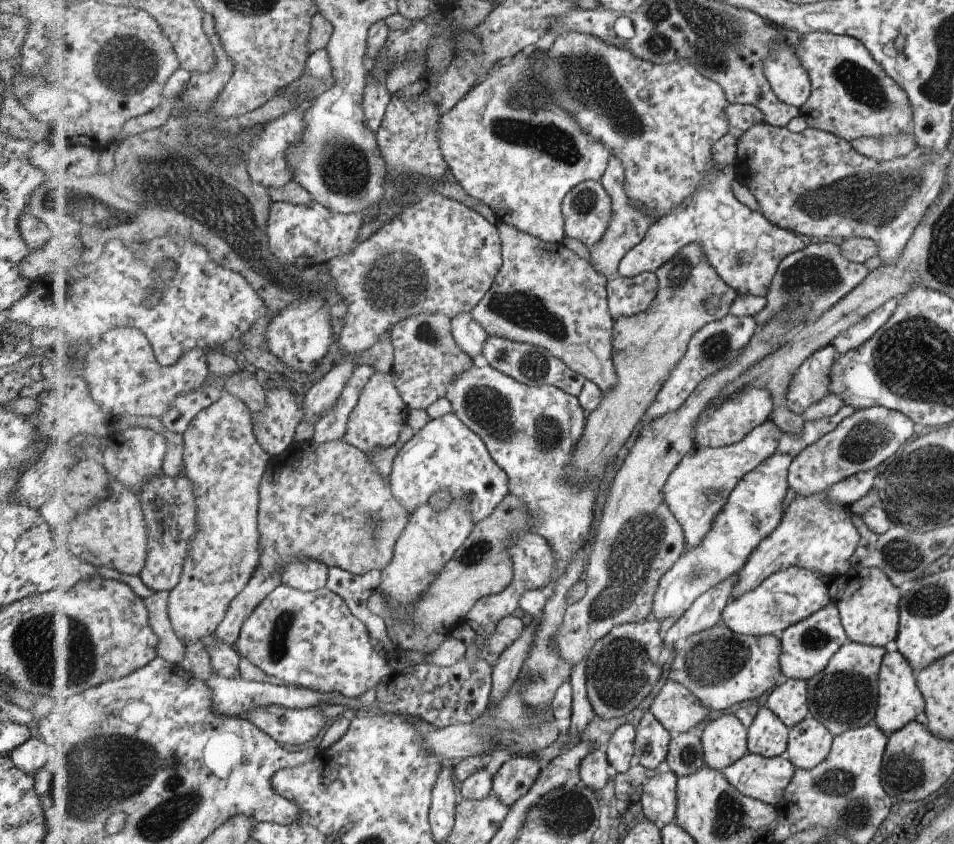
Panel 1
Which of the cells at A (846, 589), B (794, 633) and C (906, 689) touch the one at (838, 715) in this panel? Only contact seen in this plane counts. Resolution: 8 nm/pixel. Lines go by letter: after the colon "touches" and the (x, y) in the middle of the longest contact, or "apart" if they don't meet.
A: touches (866, 643)
B: touches (829, 662)
C: touches (879, 687)

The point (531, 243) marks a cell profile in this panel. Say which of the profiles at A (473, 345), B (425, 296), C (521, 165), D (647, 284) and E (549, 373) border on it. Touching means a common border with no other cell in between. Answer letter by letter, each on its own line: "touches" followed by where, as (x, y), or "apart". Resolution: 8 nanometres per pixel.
A: touches (479, 323)
B: touches (498, 272)
C: touches (530, 233)
D: touches (608, 301)
E: touches (546, 349)

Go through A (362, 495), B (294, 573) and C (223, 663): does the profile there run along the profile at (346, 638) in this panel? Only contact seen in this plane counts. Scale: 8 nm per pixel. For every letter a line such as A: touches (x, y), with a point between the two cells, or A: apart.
A: touches (252, 613)
B: touches (302, 590)
C: touches (236, 650)

